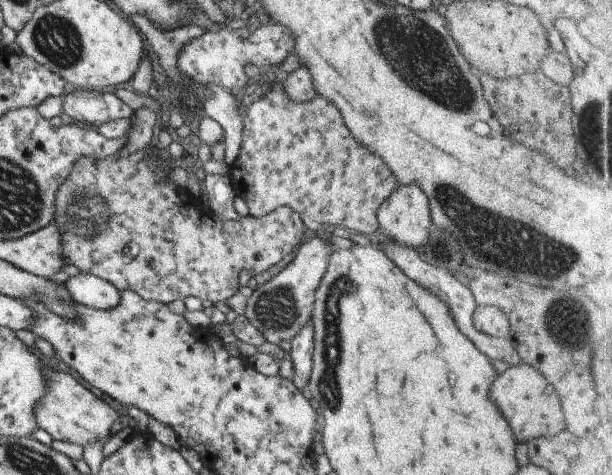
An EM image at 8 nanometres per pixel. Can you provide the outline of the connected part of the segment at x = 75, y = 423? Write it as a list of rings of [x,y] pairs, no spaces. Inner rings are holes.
[[[53,369],[46,376],[46,394],[34,408],[34,416],[38,427],[49,433],[53,440],[68,441],[81,447],[104,441],[115,419],[120,419],[113,408],[91,394],[73,376]]]

